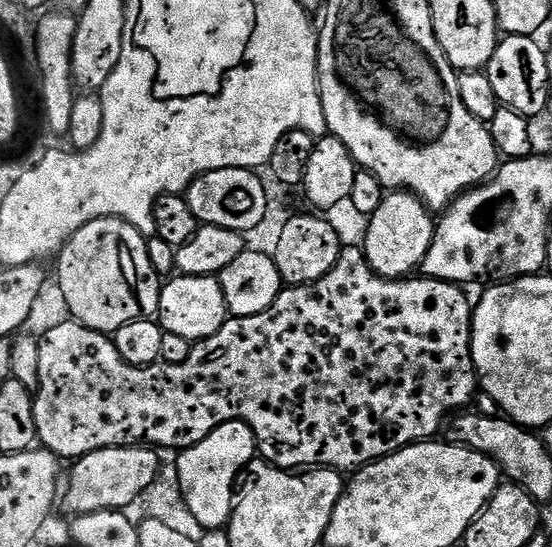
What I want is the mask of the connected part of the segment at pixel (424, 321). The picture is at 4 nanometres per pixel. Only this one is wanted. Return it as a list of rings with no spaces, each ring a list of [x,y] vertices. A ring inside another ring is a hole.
[[[345,245],[338,256],[338,264],[334,264],[334,268],[330,272],[326,272],[326,276],[322,276],[322,280],[318,280],[312,286],[290,286],[281,289],[279,296],[274,300],[274,304],[270,304],[270,308],[266,308],[266,312],[262,312],[258,316],[246,316],[245,318],[229,317],[223,328],[214,336],[204,339],[202,342],[195,343],[190,352],[190,356],[186,360],[182,360],[182,364],[170,364],[169,362],[157,364],[155,366],[131,366],[126,364],[126,360],[122,360],[122,356],[118,356],[118,348],[115,341],[109,335],[100,334],[97,330],[86,328],[80,322],[75,320],[67,320],[68,322],[60,322],[57,326],[52,326],[45,332],[44,338],[39,339],[40,351],[38,352],[38,384],[34,391],[32,403],[34,404],[34,424],[36,425],[36,437],[39,445],[43,449],[48,450],[51,454],[55,454],[61,460],[75,460],[86,456],[90,452],[98,452],[102,448],[118,448],[119,446],[147,446],[149,448],[159,448],[161,451],[173,450],[179,452],[185,450],[188,446],[198,444],[202,440],[206,440],[206,436],[210,436],[210,432],[214,432],[214,428],[218,428],[227,422],[244,422],[254,432],[256,437],[256,445],[258,447],[259,457],[265,463],[273,466],[279,466],[281,470],[295,471],[297,468],[327,468],[329,470],[338,470],[341,472],[352,472],[361,466],[367,466],[369,462],[376,462],[380,458],[385,458],[388,454],[398,452],[407,446],[413,446],[416,442],[427,442],[435,439],[441,433],[442,427],[449,421],[450,416],[457,412],[463,411],[472,402],[472,397],[478,394],[478,379],[476,370],[472,367],[472,311],[473,303],[468,303],[468,298],[463,294],[461,287],[454,282],[443,282],[437,278],[425,278],[423,276],[409,276],[403,280],[396,278],[382,278],[378,276],[370,268],[370,264],[366,260],[363,249],[359,245]]]

